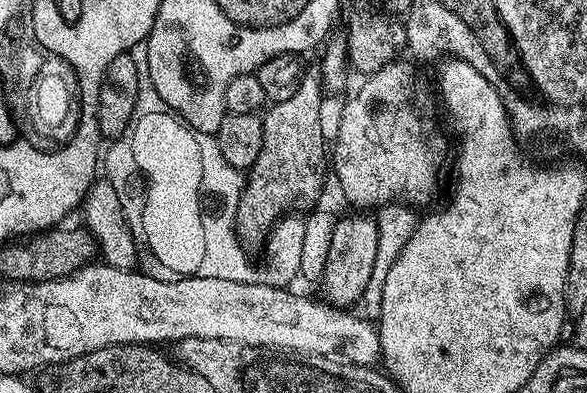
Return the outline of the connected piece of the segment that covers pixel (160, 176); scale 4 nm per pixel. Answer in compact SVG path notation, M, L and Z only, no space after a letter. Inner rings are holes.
M141 41L128 50L132 59L136 59L136 71L140 73L140 91L136 107L146 107L146 115L140 119L136 127L134 137L134 151L140 161L140 165L150 175L150 203L152 207L146 207L146 212L140 221L146 223L146 231L150 233L145 244L153 248L158 257L168 261L185 263L190 261L195 266L204 259L207 247L206 219L202 202L202 189L198 187L200 177L200 157L196 143L192 139L190 125L187 125L184 115L180 111L174 111L172 117L166 113L156 113L156 105L160 105L156 99L160 95L152 87L150 77L146 73L146 43ZM152 109L152 111L150 111ZM178 121L178 123L176 123ZM180 125L186 125L180 127Z

